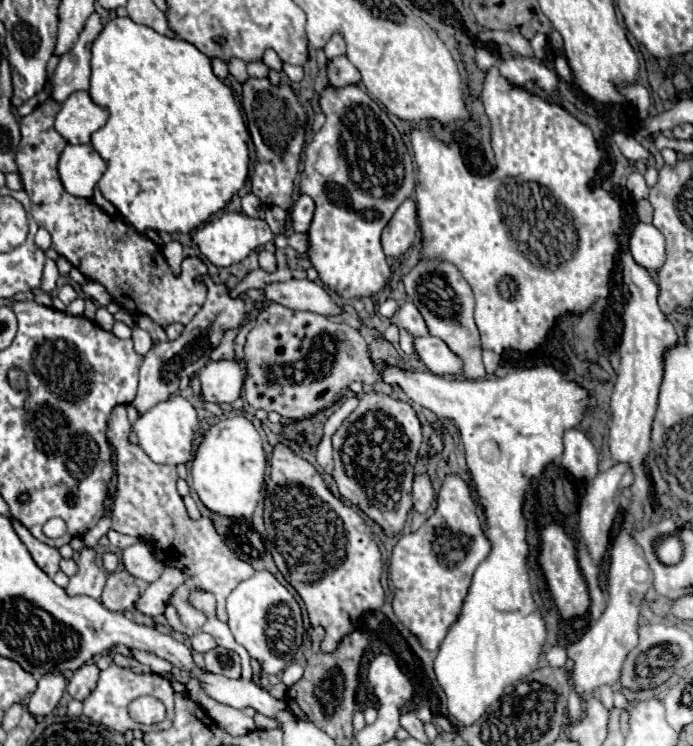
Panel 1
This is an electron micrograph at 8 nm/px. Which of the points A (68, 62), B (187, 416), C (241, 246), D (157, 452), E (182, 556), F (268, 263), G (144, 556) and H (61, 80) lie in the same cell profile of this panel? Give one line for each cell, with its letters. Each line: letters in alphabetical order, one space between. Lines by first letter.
A H
B D
C
E
F
G

